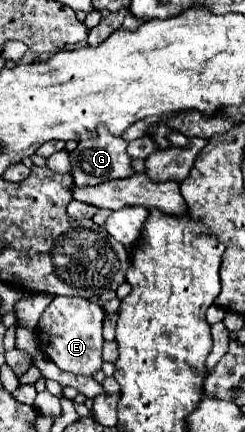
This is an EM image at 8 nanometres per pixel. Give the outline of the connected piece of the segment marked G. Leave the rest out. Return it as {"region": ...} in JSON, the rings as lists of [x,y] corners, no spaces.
{"region":[[[101,132],[97,138],[79,142],[71,152],[71,174],[75,178],[75,186],[97,186],[113,178],[131,176],[131,158],[125,148],[127,142],[109,132]]]}

